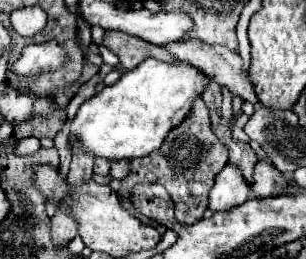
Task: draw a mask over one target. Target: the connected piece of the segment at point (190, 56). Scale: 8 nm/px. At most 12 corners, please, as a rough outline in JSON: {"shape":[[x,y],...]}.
{"shape":[[200,39],[166,43],[192,63],[234,95],[258,105],[242,59]]}

